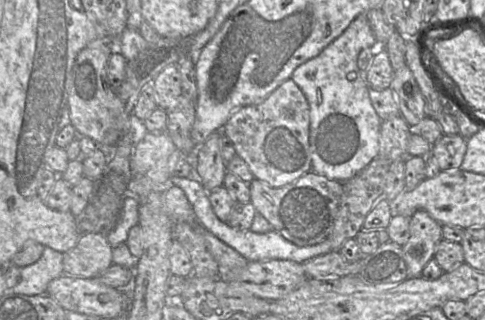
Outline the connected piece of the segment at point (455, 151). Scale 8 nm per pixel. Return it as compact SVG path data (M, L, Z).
M442 135L433 145L431 154L441 171L459 170L467 150L461 135Z

